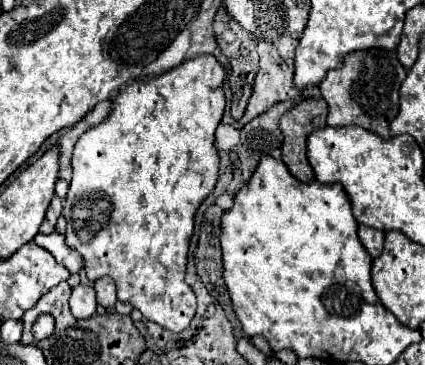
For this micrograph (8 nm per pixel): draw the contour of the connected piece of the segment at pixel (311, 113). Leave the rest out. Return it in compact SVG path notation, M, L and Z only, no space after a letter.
M303 98L297 106L281 116L279 128L283 134L283 162L289 172L301 182L313 182L315 174L307 162L305 140L313 130L325 126L327 104L323 98Z

